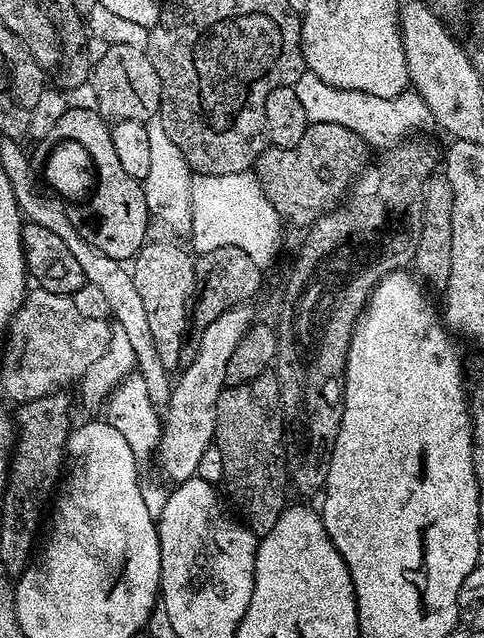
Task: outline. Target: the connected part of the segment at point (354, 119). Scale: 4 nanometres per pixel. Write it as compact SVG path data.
M309 77L298 90L298 95L309 123L338 124L349 128L364 139L366 144L381 147L380 149L389 149L400 144L413 127L425 119L432 120L433 117L430 107L423 101L421 95L412 89L392 100L375 97L365 91L329 87L320 79Z

